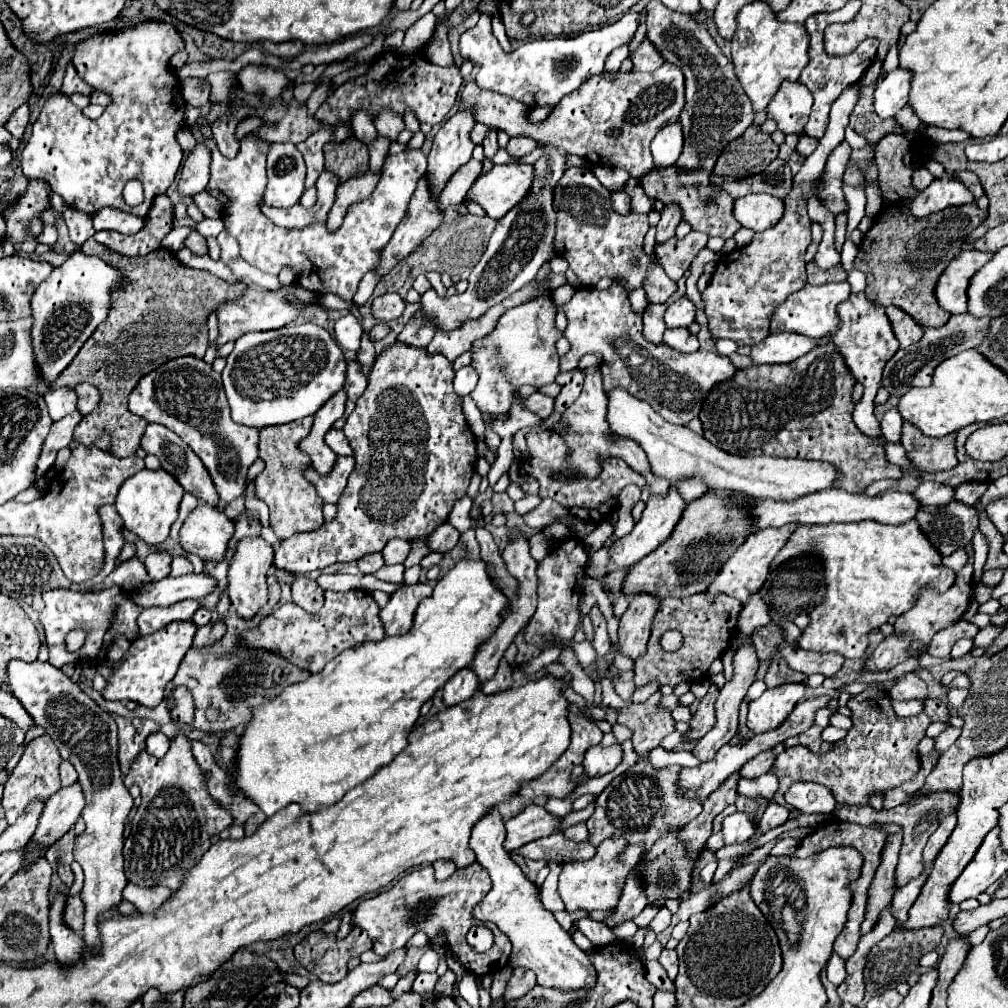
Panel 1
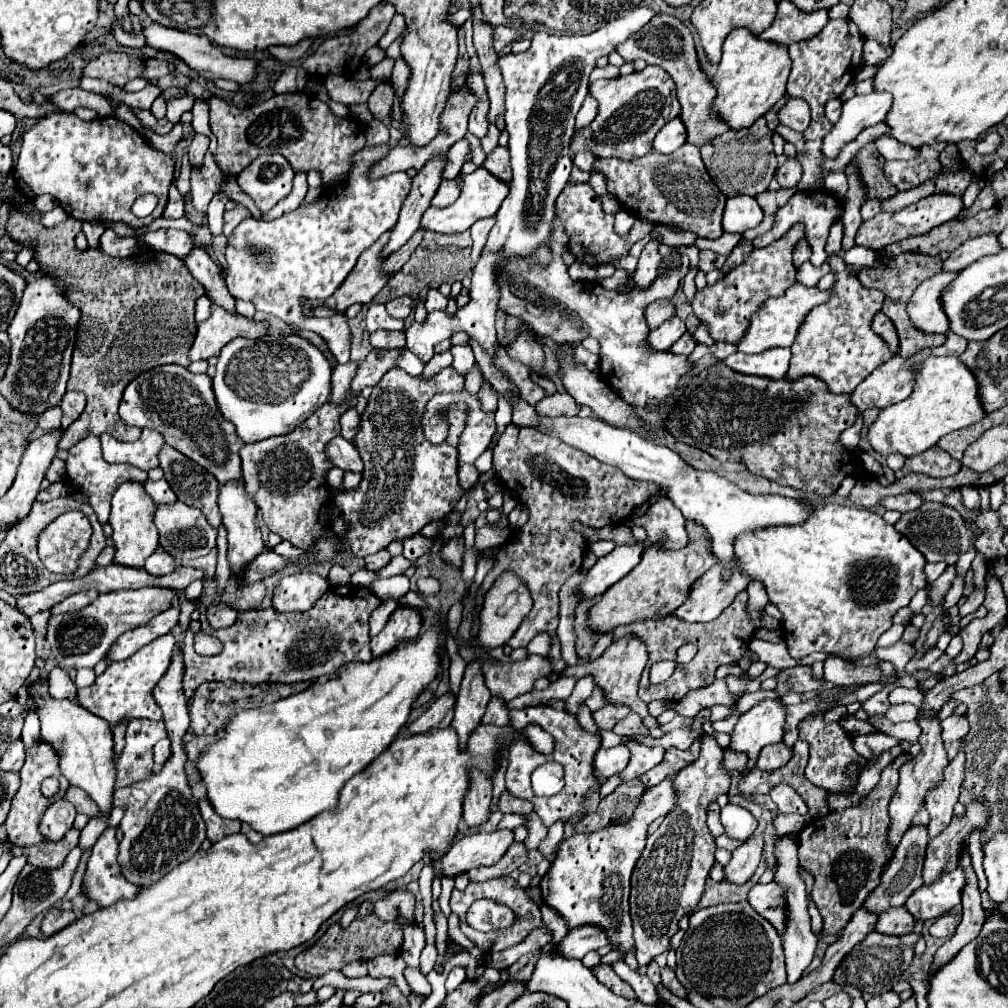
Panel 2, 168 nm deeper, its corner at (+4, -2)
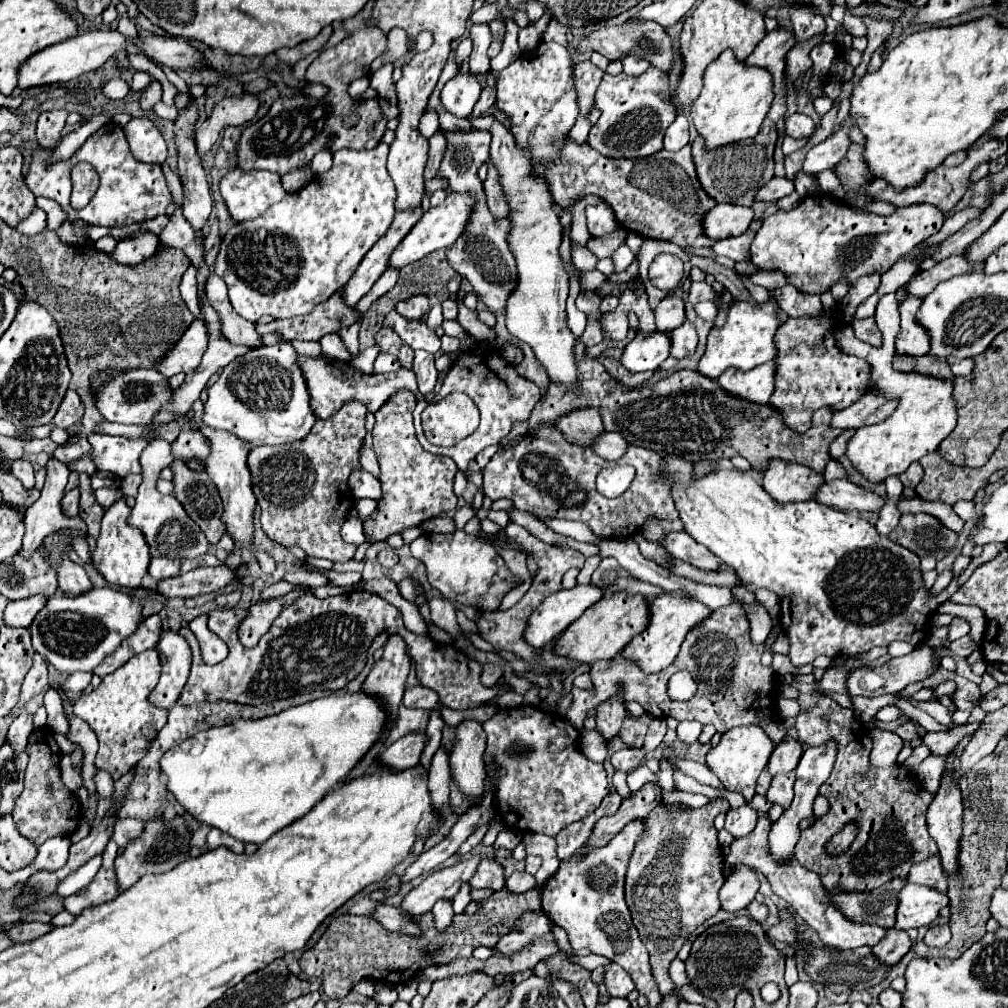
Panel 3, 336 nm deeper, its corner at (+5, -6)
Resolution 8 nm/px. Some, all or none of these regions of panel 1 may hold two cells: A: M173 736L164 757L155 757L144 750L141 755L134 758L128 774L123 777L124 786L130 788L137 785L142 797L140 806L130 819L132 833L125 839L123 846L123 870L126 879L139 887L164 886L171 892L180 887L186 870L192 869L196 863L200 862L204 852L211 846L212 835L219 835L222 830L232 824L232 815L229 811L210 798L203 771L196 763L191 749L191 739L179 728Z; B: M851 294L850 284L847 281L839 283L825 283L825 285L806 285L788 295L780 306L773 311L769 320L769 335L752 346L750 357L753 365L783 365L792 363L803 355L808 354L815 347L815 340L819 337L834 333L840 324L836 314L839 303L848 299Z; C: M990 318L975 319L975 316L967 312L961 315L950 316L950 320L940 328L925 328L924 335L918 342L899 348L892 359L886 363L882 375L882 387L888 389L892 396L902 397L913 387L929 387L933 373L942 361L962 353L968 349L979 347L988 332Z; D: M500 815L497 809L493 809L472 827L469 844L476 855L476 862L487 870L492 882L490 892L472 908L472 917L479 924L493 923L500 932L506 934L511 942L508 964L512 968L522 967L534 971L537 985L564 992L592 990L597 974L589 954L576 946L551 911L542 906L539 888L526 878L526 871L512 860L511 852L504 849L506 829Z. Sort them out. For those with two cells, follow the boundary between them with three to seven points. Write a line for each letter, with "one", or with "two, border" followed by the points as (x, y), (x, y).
A: one
B: two, border (769, 334), (797, 332), (815, 339)
C: one
D: one

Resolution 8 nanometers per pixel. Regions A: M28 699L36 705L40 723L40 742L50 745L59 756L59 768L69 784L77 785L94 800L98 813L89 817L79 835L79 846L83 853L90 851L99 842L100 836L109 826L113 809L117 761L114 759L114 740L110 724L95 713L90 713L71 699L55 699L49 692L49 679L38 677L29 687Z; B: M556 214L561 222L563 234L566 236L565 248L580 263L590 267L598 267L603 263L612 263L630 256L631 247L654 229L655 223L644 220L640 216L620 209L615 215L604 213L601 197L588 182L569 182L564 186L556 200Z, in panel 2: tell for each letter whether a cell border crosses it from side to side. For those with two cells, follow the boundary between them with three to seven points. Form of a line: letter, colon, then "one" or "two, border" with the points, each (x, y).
A: one
B: two, border (615, 216), (613, 224), (619, 233), (626, 233), (628, 231), (632, 226), (635, 216)

